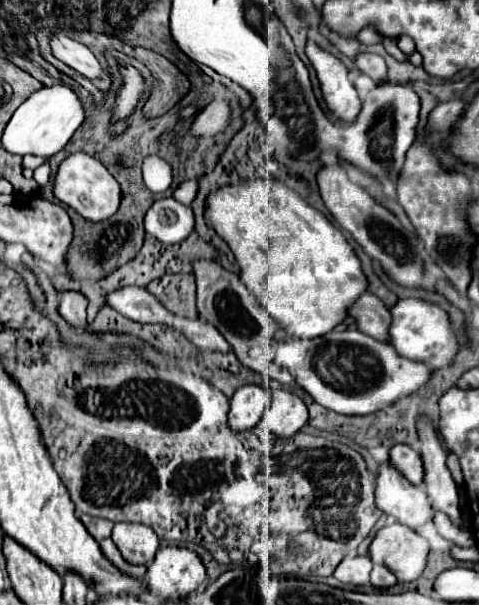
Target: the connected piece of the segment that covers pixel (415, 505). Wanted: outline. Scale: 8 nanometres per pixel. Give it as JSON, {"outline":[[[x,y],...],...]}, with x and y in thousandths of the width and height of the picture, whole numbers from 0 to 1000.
{"outline":[[[810,764],[797,767],[785,793],[785,836],[860,876],[894,866],[906,853],[889,813],[877,803],[860,803]]]}

